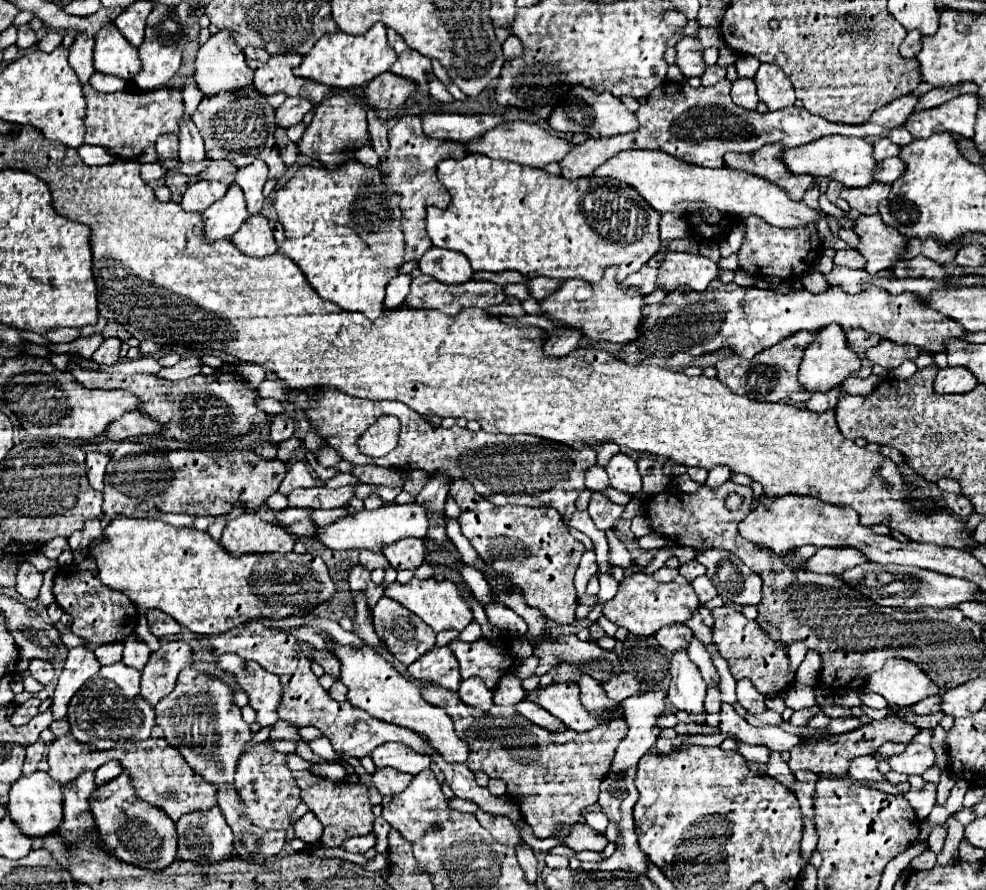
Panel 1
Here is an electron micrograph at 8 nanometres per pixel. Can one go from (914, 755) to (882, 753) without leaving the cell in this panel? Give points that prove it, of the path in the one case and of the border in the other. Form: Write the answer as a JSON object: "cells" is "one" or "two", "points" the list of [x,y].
{"cells":"two","points":[[886,761],[886,759],[889,759],[890,757],[901,755],[907,749],[907,745]]}

